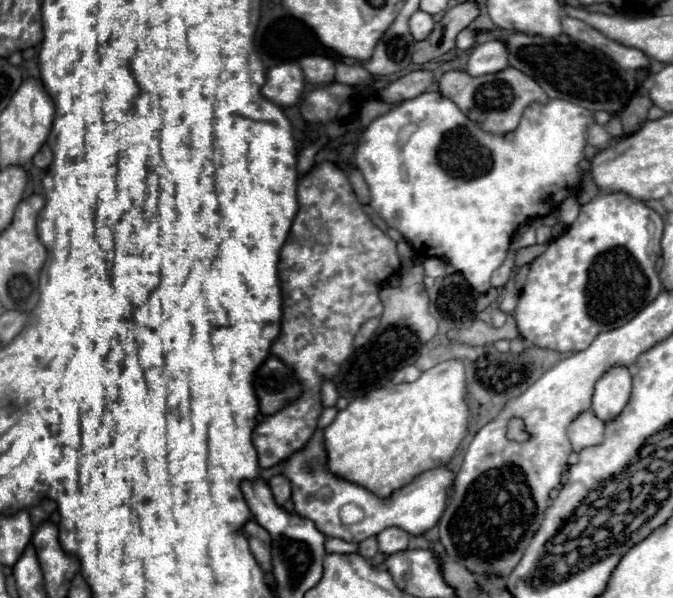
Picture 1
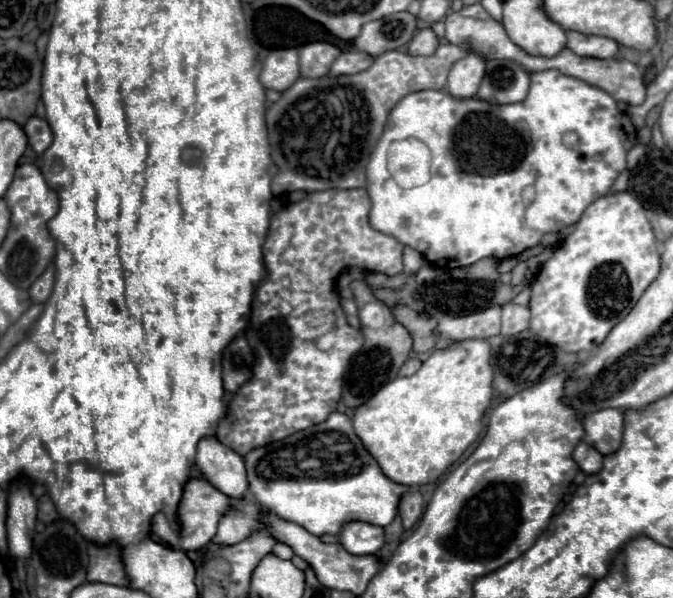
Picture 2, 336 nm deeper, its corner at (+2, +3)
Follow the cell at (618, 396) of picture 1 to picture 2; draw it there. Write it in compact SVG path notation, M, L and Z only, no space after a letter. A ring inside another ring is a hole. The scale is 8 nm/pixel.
M601 409L583 419L585 441L601 455L615 453L621 447L623 415L617 409Z

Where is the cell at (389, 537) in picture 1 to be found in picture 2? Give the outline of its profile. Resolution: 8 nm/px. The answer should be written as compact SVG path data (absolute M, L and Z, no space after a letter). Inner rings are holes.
M349 521L341 527L339 541L353 555L373 555L383 547L385 537L383 537L383 529L377 525Z

